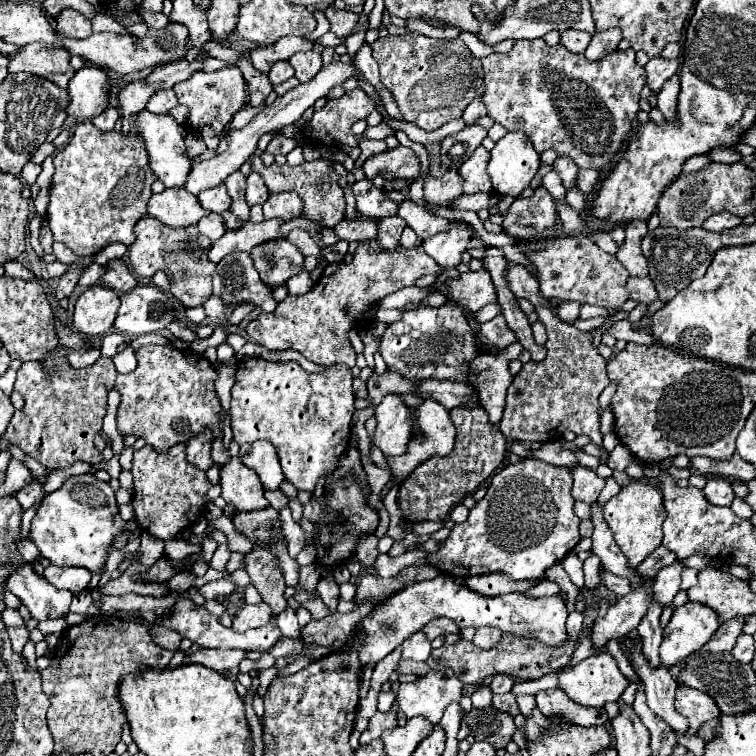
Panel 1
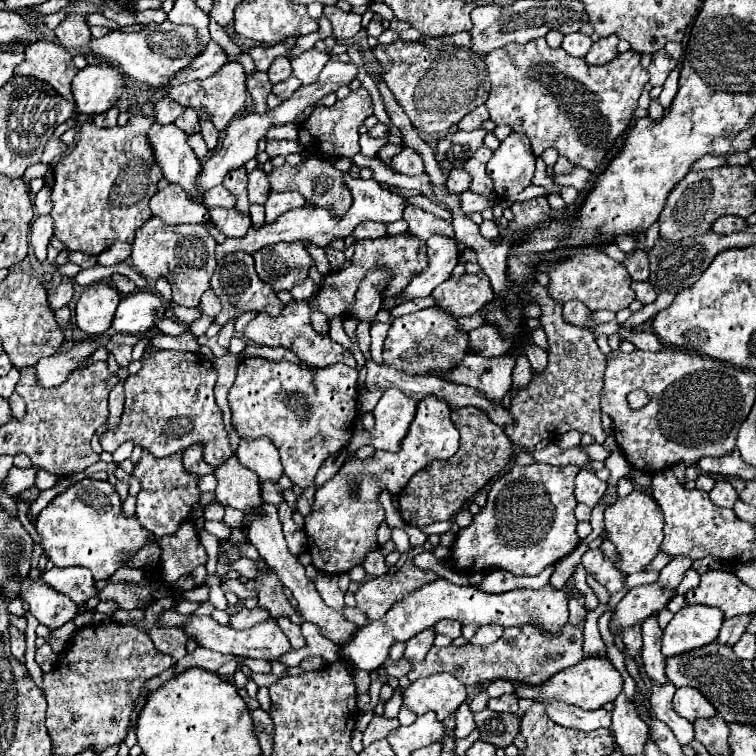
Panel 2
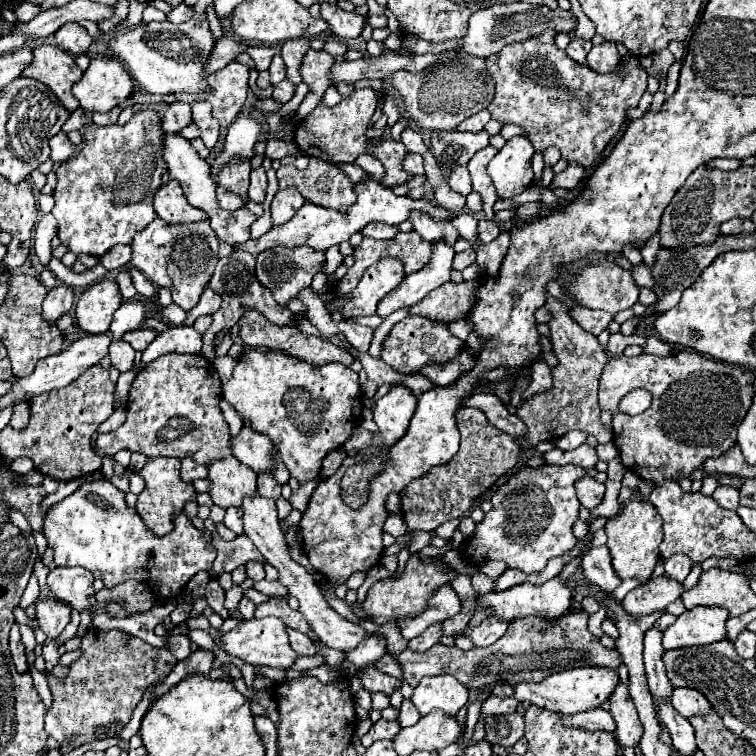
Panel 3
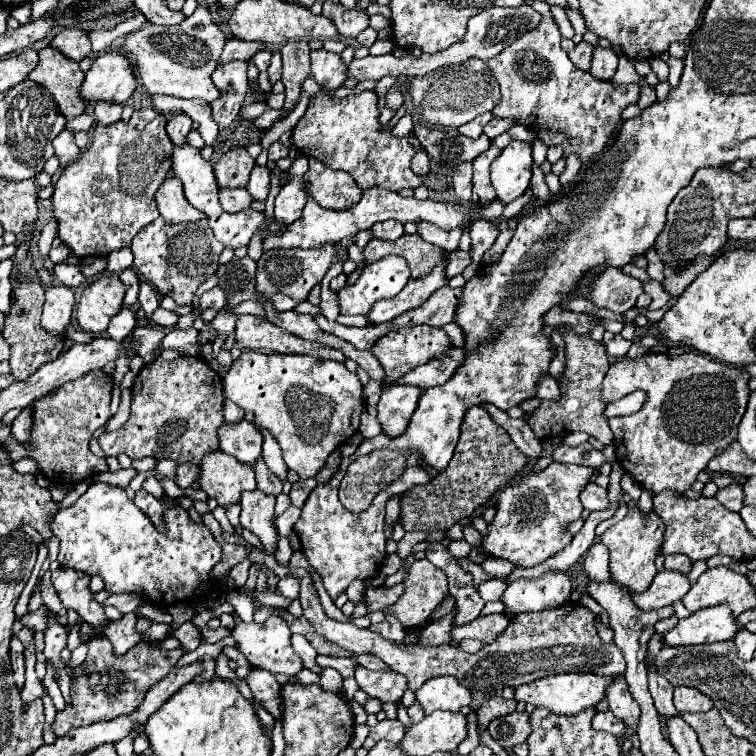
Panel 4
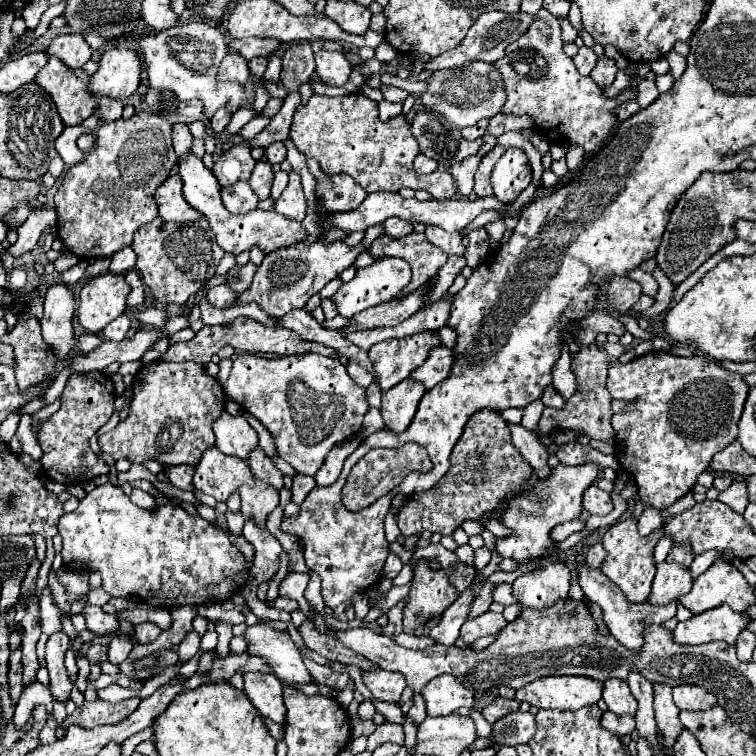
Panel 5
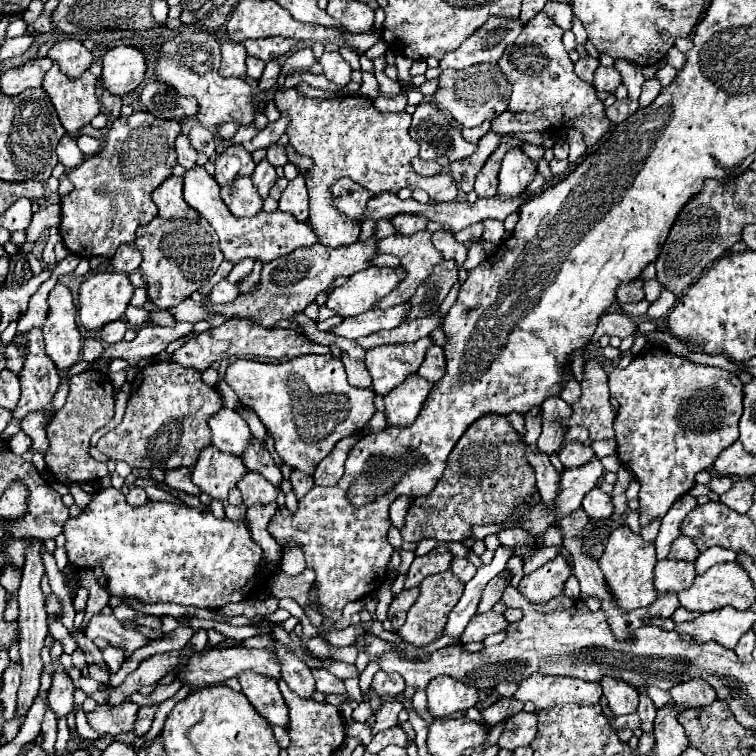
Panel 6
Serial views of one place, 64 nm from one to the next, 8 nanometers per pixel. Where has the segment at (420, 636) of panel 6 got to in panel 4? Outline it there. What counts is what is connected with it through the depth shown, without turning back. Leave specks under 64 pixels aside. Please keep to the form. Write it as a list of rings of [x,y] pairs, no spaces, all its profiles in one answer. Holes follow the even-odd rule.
[[[426,558],[424,560],[414,560],[410,564],[408,576],[404,580],[404,594],[388,608],[384,608],[384,616],[398,618],[404,628],[414,628],[420,626],[428,618],[428,606],[436,606],[442,602],[442,596],[446,596],[446,574],[430,564]]]

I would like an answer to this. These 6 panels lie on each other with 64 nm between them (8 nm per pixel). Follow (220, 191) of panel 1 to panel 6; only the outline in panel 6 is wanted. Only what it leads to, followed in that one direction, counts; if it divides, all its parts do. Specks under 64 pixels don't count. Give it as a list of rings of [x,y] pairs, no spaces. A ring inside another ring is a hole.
[[[248,176],[236,178],[232,184],[222,186],[220,196],[234,216],[254,216],[262,210],[264,204]]]

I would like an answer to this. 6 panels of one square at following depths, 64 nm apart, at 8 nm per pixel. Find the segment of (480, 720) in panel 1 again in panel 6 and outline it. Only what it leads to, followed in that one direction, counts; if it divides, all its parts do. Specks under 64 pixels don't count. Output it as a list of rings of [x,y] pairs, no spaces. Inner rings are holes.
[[[518,712],[516,716],[510,716],[508,720],[502,722],[504,730],[498,740],[500,748],[516,750],[518,746],[530,746],[530,742],[536,736],[536,714],[532,712]]]

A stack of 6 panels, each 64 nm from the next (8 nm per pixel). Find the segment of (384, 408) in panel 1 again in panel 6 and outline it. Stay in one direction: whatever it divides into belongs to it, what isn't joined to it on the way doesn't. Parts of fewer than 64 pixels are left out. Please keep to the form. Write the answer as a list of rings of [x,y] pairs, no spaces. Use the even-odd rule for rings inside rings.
[[[412,374],[408,376],[400,386],[396,386],[386,398],[384,398],[384,416],[388,420],[388,426],[406,428],[412,424],[422,408],[422,402],[426,400],[432,384],[424,378]]]

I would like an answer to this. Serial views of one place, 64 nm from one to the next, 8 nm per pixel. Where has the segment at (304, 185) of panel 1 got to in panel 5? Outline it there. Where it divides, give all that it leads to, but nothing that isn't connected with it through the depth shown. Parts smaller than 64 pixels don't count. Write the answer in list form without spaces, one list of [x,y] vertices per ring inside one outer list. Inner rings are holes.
[[[308,158],[306,164],[316,178],[316,194],[320,196],[322,206],[330,212],[350,212],[366,198],[362,186],[348,174],[326,174],[314,158]]]

